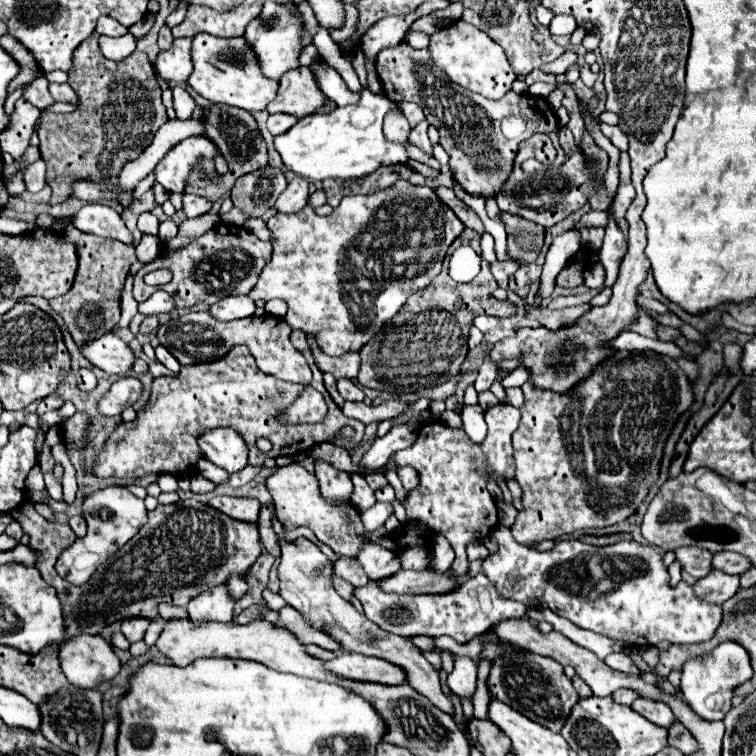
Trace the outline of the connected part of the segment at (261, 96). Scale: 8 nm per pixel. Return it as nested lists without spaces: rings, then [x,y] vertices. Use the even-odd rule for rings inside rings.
[[[208,33],[192,37],[192,63],[194,71],[188,77],[188,85],[212,103],[234,105],[246,111],[262,111],[276,97],[278,83],[270,83],[260,75],[256,67],[256,55],[248,51],[244,39],[216,39]]]

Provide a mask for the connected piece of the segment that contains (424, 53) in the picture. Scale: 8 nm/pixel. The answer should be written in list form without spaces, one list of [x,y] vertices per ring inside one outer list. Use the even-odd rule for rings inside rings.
[[[408,43],[388,47],[380,51],[376,59],[376,73],[388,99],[394,103],[414,101],[424,109],[428,123],[440,131],[440,145],[450,155],[450,167],[456,181],[470,195],[484,195],[490,199],[504,189],[512,173],[518,147],[526,141],[526,137],[534,133],[548,133],[556,145],[558,117],[546,99],[530,93],[518,95],[514,91],[508,91],[498,101],[486,99],[452,83],[438,67],[432,65],[428,49],[418,51]]]

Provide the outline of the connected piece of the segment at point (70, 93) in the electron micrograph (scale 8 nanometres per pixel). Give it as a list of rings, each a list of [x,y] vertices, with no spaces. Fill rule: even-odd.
[[[50,83],[50,85],[48,85],[48,89],[50,89],[50,93],[52,93],[54,101],[66,101],[66,103],[78,105],[78,95],[76,95],[76,91],[74,91],[68,83],[64,83],[64,85]]]

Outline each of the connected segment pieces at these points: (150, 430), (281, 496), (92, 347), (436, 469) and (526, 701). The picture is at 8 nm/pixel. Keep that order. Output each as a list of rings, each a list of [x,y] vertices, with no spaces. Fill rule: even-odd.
[[[292,331],[290,335],[292,345],[306,357],[310,369],[312,369],[312,387],[318,389],[326,403],[328,403],[328,415],[318,425],[278,425],[274,419],[274,413],[278,409],[284,409],[288,403],[296,399],[296,395],[304,389],[300,383],[290,383],[276,379],[264,371],[258,369],[252,353],[246,345],[236,345],[228,351],[226,357],[210,361],[210,363],[194,363],[180,369],[178,375],[158,377],[152,383],[152,395],[148,405],[138,413],[138,419],[130,425],[122,425],[114,435],[110,435],[106,449],[98,457],[98,463],[94,467],[94,473],[98,477],[142,477],[146,473],[170,473],[174,477],[186,477],[196,473],[196,461],[202,457],[196,437],[204,429],[212,427],[232,427],[236,429],[242,439],[248,445],[248,463],[250,465],[264,465],[264,459],[268,457],[280,457],[280,455],[298,455],[302,451],[310,451],[310,447],[332,441],[348,451],[352,451],[356,445],[360,445],[364,437],[364,423],[358,423],[356,437],[352,441],[344,441],[336,437],[336,431],[342,425],[348,425],[352,417],[346,417],[342,409],[332,401],[330,393],[324,387],[322,371],[314,363],[314,355],[310,349],[310,343],[306,339],[304,331]],[[266,437],[272,441],[270,453],[260,453],[256,449],[256,439]]]
[[[290,463],[290,465],[278,467],[266,479],[266,489],[268,489],[268,493],[274,499],[274,507],[276,507],[278,519],[288,529],[294,529],[294,527],[300,527],[300,525],[310,527],[316,533],[318,541],[326,543],[334,553],[354,557],[358,547],[360,547],[360,535],[364,535],[366,539],[374,539],[380,545],[390,547],[390,551],[392,551],[392,537],[386,531],[386,527],[380,527],[374,533],[366,533],[364,525],[360,521],[360,515],[354,509],[348,509],[348,515],[342,515],[344,513],[342,507],[338,507],[338,511],[336,511],[336,507],[332,507],[330,503],[324,503],[324,499],[320,499],[318,487],[316,487],[316,477],[312,473],[308,473],[300,463]]]
[[[106,333],[94,341],[88,341],[80,347],[80,353],[98,369],[108,375],[124,375],[132,369],[134,353],[132,349],[118,339],[114,333]]]
[[[500,403],[496,407],[490,407],[486,411],[486,425],[488,425],[488,435],[482,443],[472,443],[468,439],[468,435],[464,433],[464,427],[448,427],[442,421],[428,421],[428,423],[420,423],[418,427],[418,437],[416,441],[404,449],[398,451],[392,459],[398,467],[414,467],[418,471],[420,483],[416,489],[412,489],[408,493],[408,497],[404,499],[404,507],[406,507],[406,515],[408,521],[402,527],[402,533],[394,537],[394,545],[398,551],[404,551],[408,547],[428,547],[432,543],[432,539],[436,535],[444,535],[454,551],[456,551],[456,559],[452,563],[450,573],[454,577],[464,577],[468,573],[468,559],[466,559],[466,545],[474,539],[486,539],[496,527],[498,527],[498,507],[496,501],[492,499],[492,495],[486,489],[488,481],[496,481],[498,477],[502,481],[508,481],[514,477],[514,459],[512,459],[512,433],[516,431],[518,423],[520,423],[520,409]]]
[[[522,649],[510,653],[508,657],[494,659],[488,675],[488,689],[494,699],[504,701],[506,705],[520,711],[536,723],[550,727],[550,731],[554,733],[560,731],[564,719],[568,717],[568,711],[572,709],[572,703],[576,703],[578,699],[578,693],[572,687],[572,681],[564,675],[560,663],[556,663],[550,657],[542,657],[538,653]]]

